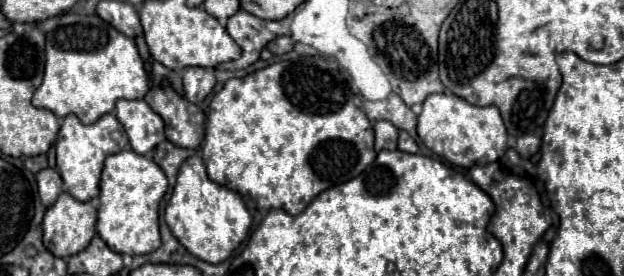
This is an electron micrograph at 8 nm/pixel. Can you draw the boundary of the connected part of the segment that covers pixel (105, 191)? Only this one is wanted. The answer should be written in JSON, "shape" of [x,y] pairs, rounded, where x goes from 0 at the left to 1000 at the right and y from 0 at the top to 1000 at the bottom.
{"shape":[[[192,547],[173,562],[160,656],[160,750],[154,804],[157,851],[186,917],[231,924],[250,909],[256,895],[253,757],[266,692],[266,634],[240,569],[221,562],[215,547]]]}

